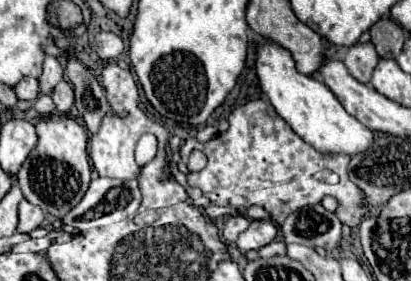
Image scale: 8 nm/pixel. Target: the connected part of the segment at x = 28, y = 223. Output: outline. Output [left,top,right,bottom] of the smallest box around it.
[18,199,44,233]

